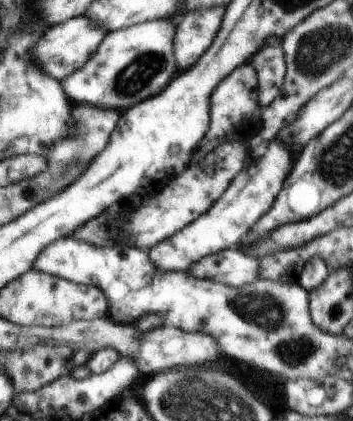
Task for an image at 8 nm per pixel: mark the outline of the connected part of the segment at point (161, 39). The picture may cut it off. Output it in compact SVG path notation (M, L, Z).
M171 19L139 23L110 31L98 52L81 70L60 80L73 105L89 104L127 110L137 102L159 94L175 76L174 54L177 26Z

